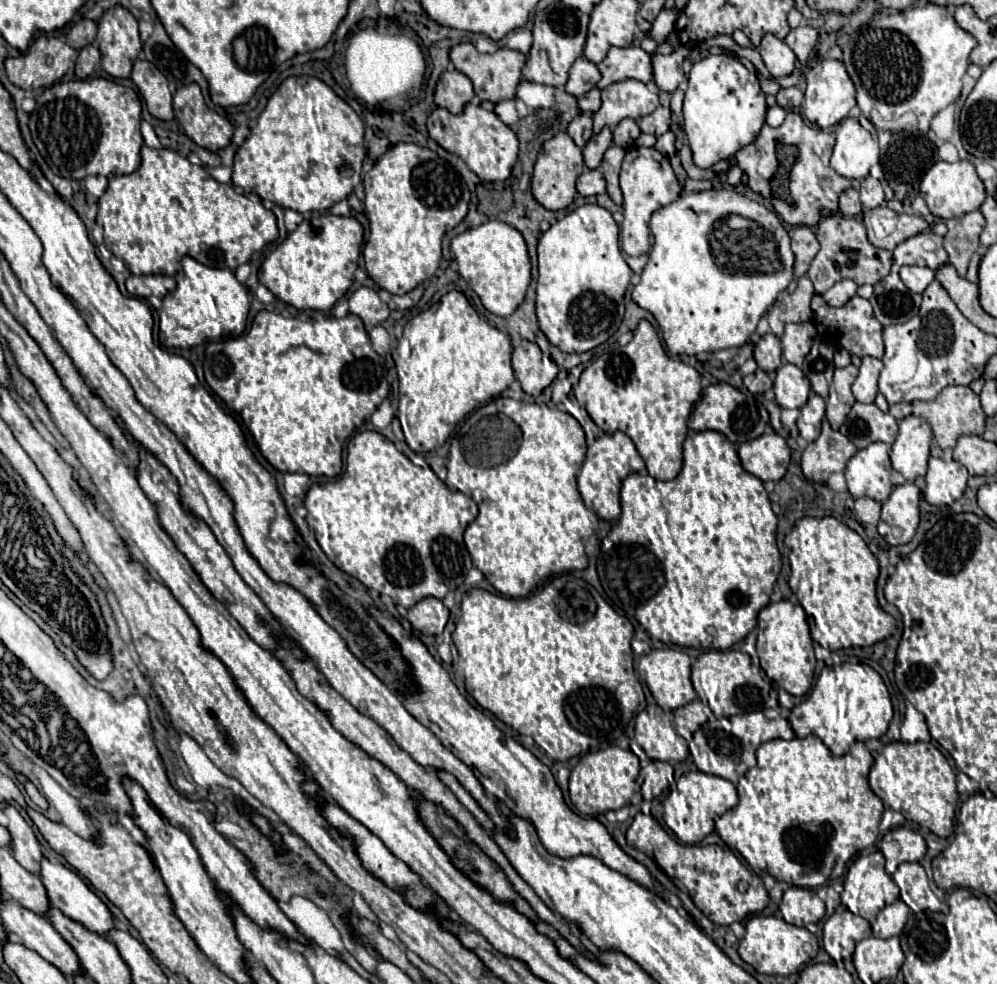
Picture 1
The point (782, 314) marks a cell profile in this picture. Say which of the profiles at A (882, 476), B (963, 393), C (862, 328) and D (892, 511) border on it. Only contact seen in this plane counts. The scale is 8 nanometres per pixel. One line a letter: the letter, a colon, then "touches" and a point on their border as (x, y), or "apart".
A: apart
B: apart
C: touches (810, 306)
D: apart

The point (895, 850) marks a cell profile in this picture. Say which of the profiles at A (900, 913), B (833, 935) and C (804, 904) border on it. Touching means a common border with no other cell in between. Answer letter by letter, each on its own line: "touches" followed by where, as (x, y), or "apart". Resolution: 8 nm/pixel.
A: apart
B: apart
C: apart

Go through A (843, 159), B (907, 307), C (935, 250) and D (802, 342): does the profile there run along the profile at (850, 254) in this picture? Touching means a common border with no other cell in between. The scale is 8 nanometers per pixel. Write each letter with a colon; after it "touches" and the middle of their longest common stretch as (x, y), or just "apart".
A: apart
B: touches (884, 276)
C: touches (892, 258)
D: apart

